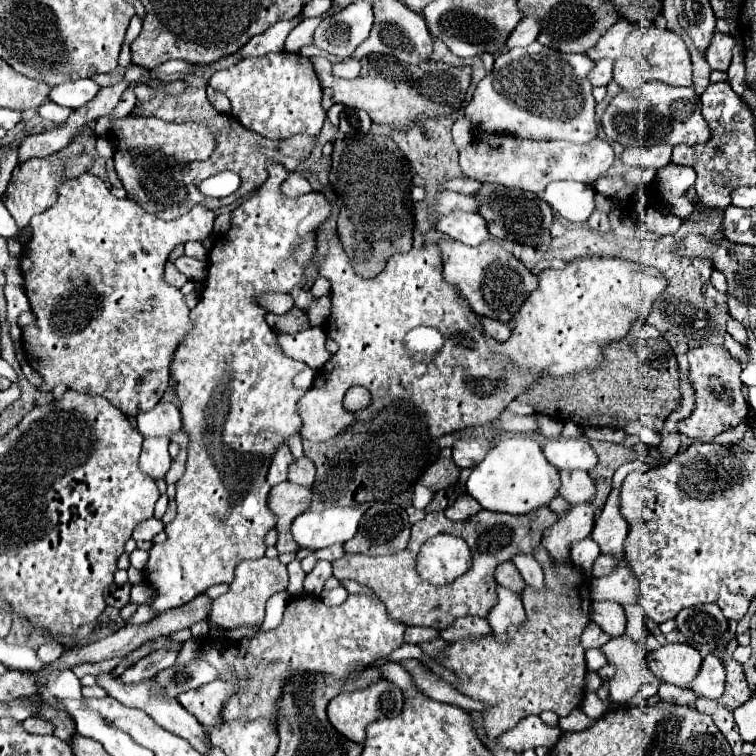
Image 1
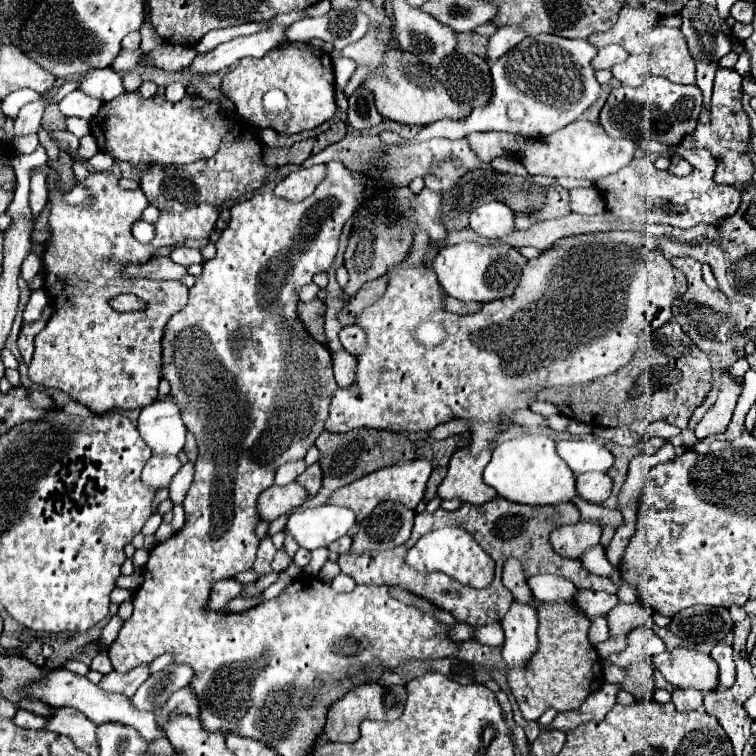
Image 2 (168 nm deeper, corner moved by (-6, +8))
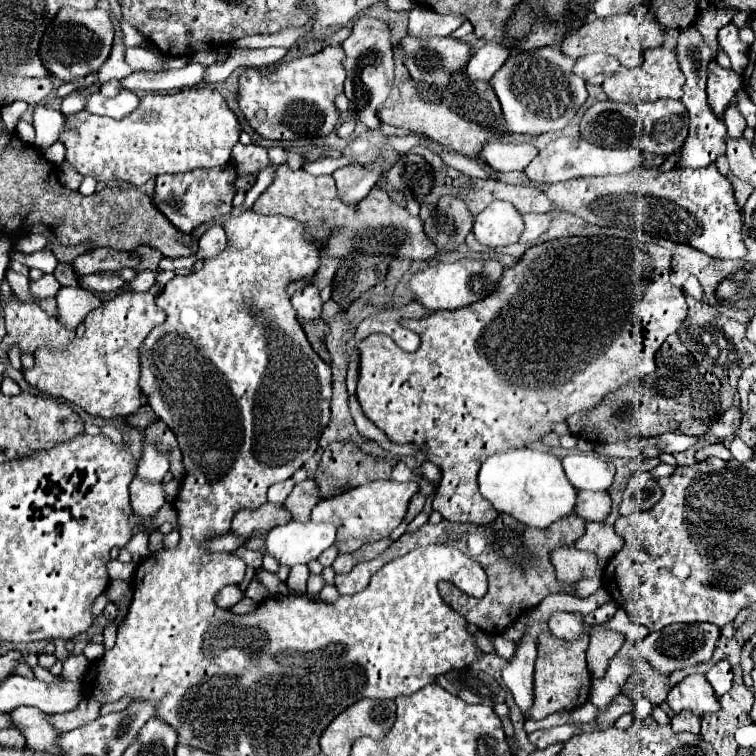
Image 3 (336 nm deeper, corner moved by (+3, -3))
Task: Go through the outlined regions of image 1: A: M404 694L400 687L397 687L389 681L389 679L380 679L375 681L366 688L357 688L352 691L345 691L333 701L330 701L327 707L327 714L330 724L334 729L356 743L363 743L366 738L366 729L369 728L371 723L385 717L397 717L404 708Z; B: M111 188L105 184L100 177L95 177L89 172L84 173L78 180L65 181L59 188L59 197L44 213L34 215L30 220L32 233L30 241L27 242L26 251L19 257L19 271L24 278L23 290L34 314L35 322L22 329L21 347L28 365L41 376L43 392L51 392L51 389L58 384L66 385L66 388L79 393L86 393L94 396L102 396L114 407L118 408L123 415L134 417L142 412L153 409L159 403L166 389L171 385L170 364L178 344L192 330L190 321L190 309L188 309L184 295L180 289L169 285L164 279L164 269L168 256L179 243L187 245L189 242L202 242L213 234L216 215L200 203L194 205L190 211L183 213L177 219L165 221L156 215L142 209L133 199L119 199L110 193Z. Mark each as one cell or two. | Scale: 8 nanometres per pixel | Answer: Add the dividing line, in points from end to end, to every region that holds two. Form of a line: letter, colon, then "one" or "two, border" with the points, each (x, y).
A: one
B: one

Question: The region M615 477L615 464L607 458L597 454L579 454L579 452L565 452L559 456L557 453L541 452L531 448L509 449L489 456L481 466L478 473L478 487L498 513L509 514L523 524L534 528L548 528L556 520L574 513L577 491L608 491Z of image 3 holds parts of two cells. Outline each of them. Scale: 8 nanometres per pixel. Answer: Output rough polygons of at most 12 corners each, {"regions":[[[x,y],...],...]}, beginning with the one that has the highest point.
{"regions":[[[557,453],[489,456],[478,487],[498,513],[548,528],[577,491]],[[565,452],[561,465],[576,491],[608,491],[615,464]]]}

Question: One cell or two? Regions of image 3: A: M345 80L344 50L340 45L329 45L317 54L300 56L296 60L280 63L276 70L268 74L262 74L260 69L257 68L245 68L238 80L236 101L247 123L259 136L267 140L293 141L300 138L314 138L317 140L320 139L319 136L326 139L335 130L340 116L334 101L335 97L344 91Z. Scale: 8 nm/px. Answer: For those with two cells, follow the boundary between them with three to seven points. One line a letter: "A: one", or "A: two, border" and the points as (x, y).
A: one

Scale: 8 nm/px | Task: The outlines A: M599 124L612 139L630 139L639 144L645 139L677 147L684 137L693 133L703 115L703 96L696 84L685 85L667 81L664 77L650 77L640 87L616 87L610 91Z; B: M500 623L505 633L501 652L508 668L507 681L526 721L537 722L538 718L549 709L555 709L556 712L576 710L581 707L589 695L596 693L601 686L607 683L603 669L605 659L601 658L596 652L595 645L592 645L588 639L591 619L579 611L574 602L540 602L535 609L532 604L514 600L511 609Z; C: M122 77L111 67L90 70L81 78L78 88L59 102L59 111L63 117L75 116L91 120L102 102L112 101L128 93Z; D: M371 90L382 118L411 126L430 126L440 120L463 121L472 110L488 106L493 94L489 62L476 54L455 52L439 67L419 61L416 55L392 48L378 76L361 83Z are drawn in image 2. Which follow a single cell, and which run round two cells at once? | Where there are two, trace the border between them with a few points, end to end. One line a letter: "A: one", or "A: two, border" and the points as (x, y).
A: one
B: two, border (537, 609), (537, 648), (524, 665), (518, 669), (508, 669)
C: two, border (77, 89), (81, 89), (101, 102)
D: one

